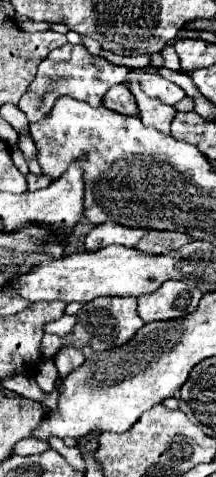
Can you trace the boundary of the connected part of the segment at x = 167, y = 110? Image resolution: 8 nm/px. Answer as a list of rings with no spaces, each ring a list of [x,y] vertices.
[[[137,82],[133,84],[131,92],[133,92],[135,100],[137,100],[141,122],[143,122],[145,126],[153,126],[153,128],[157,128],[157,130],[159,130],[159,132],[163,132],[163,134],[169,134],[171,120],[173,120],[173,118],[175,118],[175,114],[177,114],[177,112],[175,112],[175,108],[173,108],[173,106],[165,106],[163,102],[159,102],[159,100],[153,100],[153,98],[145,96],[145,94],[139,90]]]

